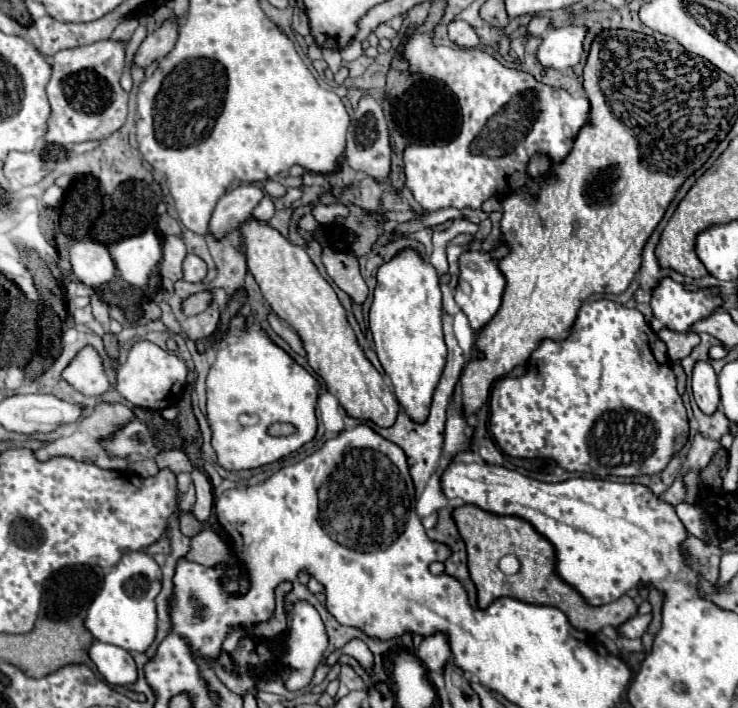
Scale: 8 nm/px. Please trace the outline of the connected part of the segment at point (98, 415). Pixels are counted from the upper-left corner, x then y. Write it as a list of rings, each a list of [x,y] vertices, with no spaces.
[[[99,403],[99,405],[95,407],[93,415],[87,417],[87,419],[77,427],[77,431],[75,431],[73,435],[61,437],[61,439],[57,439],[57,441],[53,441],[53,443],[49,443],[49,445],[45,445],[45,447],[35,449],[35,451],[33,451],[33,453],[35,453],[35,459],[37,459],[37,461],[49,461],[51,457],[71,457],[71,459],[77,459],[77,461],[87,461],[87,463],[99,465],[101,469],[125,471],[125,469],[127,469],[127,461],[125,461],[125,459],[109,459],[109,457],[105,455],[105,451],[101,449],[99,441],[111,437],[111,433],[113,433],[119,425],[123,425],[123,423],[127,423],[127,421],[131,421],[131,419],[133,419],[133,411],[131,411],[127,405],[121,405],[121,403]]]

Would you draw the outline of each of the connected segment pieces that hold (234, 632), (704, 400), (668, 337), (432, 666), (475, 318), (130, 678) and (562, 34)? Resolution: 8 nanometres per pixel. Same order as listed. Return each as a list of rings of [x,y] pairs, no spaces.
[[[231,627],[229,629],[229,633],[227,633],[227,637],[225,637],[225,641],[223,641],[223,649],[225,649],[225,653],[231,653],[233,649],[235,649],[235,645],[237,645],[237,641],[239,641],[239,637],[243,637],[243,629],[241,627]]]
[[[697,361],[693,367],[693,395],[699,409],[711,415],[719,405],[719,387],[717,387],[717,373],[713,371],[709,361]]]
[[[661,329],[659,339],[667,345],[669,361],[679,361],[691,353],[691,349],[699,343],[697,333],[675,333],[671,329]]]
[[[433,633],[431,637],[425,637],[417,649],[419,659],[429,671],[441,671],[445,663],[451,659],[451,649],[445,633]]]
[[[501,243],[497,249],[493,249],[489,253],[485,253],[485,251],[467,251],[459,259],[461,275],[459,275],[459,283],[455,287],[455,303],[467,315],[469,325],[471,325],[475,335],[493,319],[493,315],[497,313],[497,309],[501,305],[505,279],[503,279],[499,267],[497,267],[497,261],[505,255],[507,255],[507,247],[505,247],[505,243]]]
[[[95,641],[89,651],[89,657],[109,685],[127,687],[137,681],[137,663],[129,651]]]
[[[567,25],[557,29],[555,39],[547,39],[537,49],[537,59],[545,69],[569,69],[575,67],[583,53],[583,41],[587,27]]]

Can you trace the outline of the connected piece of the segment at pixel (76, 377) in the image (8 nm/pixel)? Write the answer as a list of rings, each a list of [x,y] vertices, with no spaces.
[[[91,345],[79,351],[79,355],[63,371],[63,377],[83,395],[103,395],[109,387],[109,381],[101,369],[101,357]]]

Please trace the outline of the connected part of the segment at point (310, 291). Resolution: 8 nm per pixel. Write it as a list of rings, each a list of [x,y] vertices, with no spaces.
[[[255,219],[243,221],[239,231],[245,243],[247,267],[255,275],[265,301],[271,305],[275,315],[299,335],[307,353],[307,363],[325,381],[327,391],[337,397],[349,417],[373,421],[377,427],[393,425],[401,407],[383,375],[365,357],[347,321],[343,305],[331,285],[321,277],[307,251],[293,245],[267,223]]]

